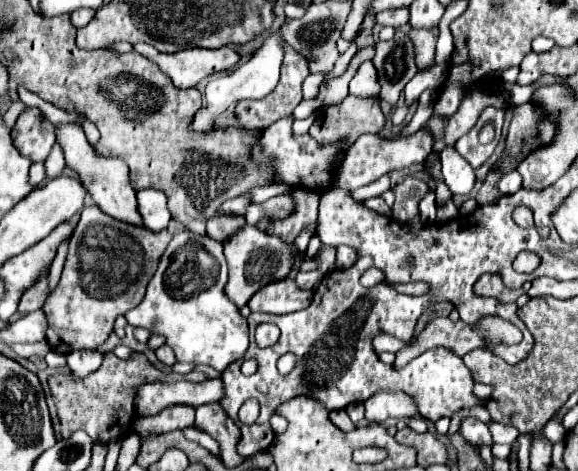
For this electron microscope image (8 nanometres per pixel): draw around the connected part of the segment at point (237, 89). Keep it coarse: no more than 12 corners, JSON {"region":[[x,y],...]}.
{"region":[[279,33],[231,75],[211,79],[189,123],[213,131],[231,103],[261,99],[279,83]]}

